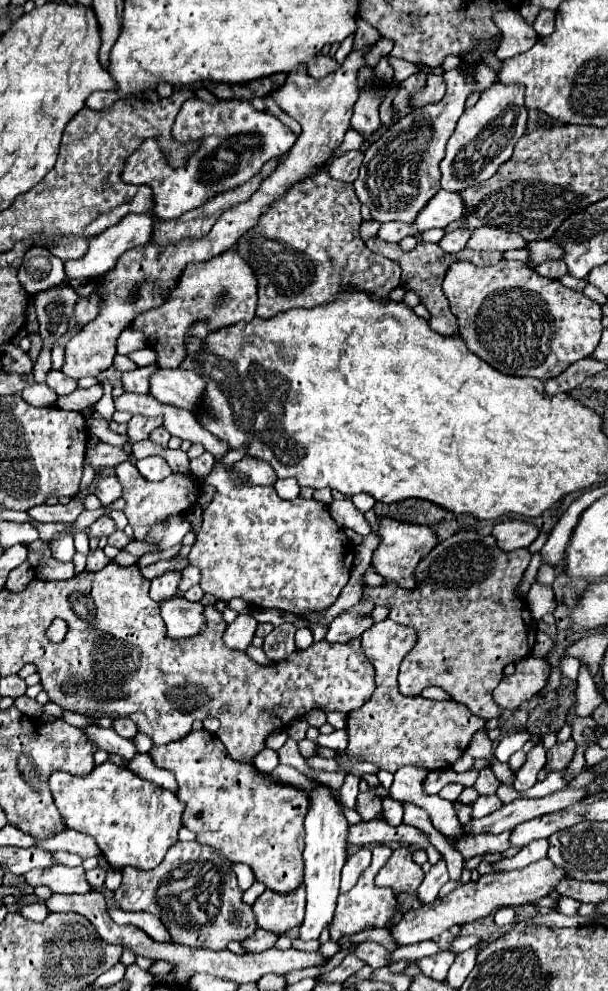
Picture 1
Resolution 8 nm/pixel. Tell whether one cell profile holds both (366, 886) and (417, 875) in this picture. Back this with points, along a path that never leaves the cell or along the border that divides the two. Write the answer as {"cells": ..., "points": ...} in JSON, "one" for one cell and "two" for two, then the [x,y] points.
{"cells":"two","points":[[393,851],[389,861],[377,873],[375,885],[380,888],[389,888],[397,895]]}

